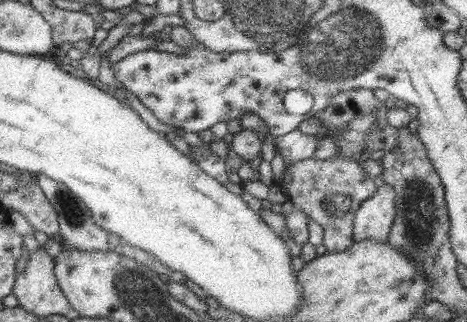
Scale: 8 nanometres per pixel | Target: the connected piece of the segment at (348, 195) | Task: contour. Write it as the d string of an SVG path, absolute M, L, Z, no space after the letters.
M339 155L323 160L309 157L285 165L278 183L287 191L293 207L321 226L322 244L326 253L341 252L351 246L353 215L361 201L365 201L376 191L375 182L367 177L361 165Z

